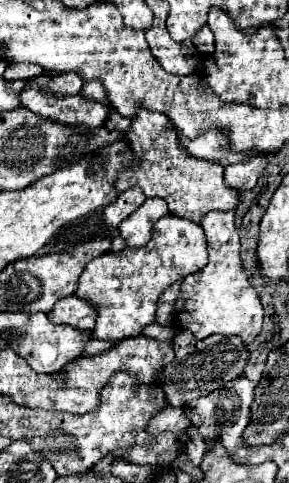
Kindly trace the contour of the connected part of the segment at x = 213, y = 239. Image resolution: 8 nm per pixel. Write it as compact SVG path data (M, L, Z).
M209 211L199 225L207 235L209 263L183 279L179 299L173 307L173 325L177 329L187 329L195 339L205 339L209 335L237 335L243 341L253 341L261 333L263 307L257 291L247 281L239 259L239 233L235 227L235 211Z

